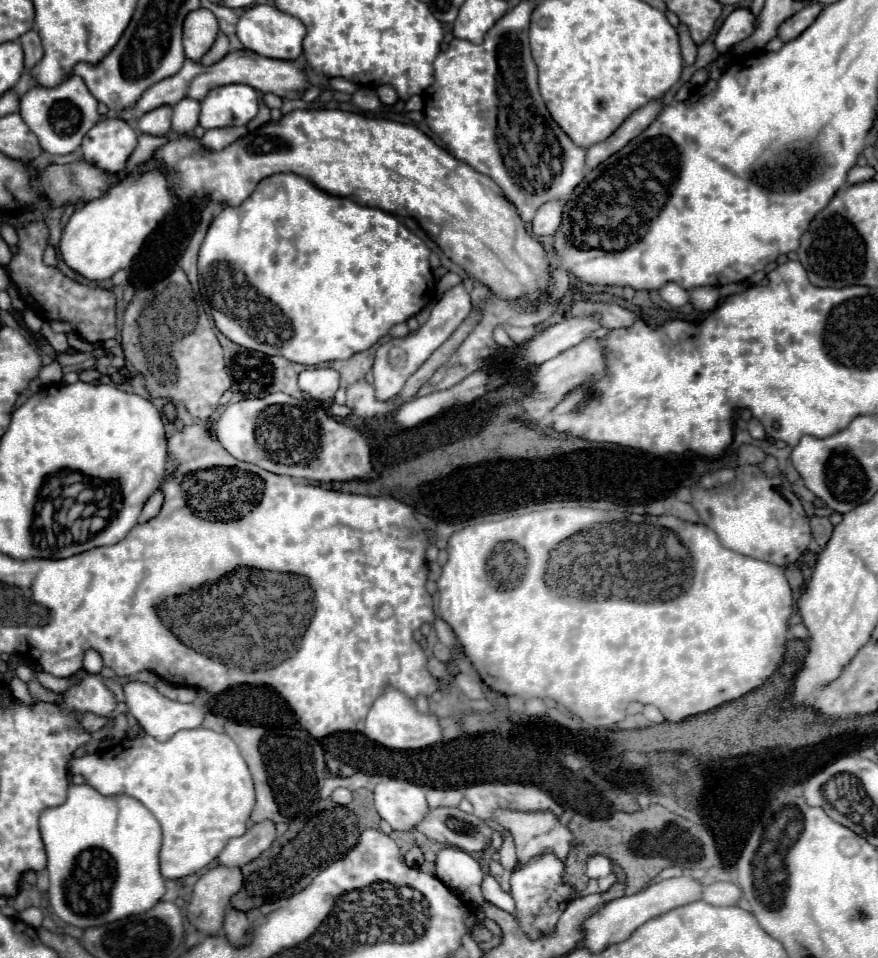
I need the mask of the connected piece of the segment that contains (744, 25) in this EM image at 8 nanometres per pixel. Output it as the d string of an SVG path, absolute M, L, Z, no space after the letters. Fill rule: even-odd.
M736 8L722 24L722 28L716 34L716 48L720 52L728 52L730 46L738 44L740 40L746 40L754 32L756 16L750 8Z

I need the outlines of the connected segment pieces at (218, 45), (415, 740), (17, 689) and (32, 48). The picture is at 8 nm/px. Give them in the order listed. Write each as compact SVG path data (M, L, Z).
M218 34L218 38L216 38L216 42L212 44L212 48L202 56L202 64L214 64L216 60L222 60L226 54L230 52L230 44L228 44L228 38L226 38L226 34Z
M386 686L382 694L374 700L368 716L366 716L366 732L364 732L372 742L378 742L386 748L394 750L420 750L432 744L442 742L442 728L438 722L438 716L432 712L418 712L416 704L412 698L402 694L400 690Z
M14 677L9 685L14 697L20 699L24 702L24 704L28 704L28 706L33 704L33 699L28 690L28 685L25 682L21 681L17 677Z
M28 30L24 36L18 38L18 42L22 44L24 50L24 62L26 62L26 70L30 70L32 66L36 66L42 58L42 44L40 44L40 36L36 30Z

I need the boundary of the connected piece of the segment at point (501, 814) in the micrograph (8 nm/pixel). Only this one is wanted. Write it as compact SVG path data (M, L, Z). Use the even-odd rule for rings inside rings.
M496 810L494 812L494 822L510 830L516 842L516 852L518 852L518 862L524 864L524 860L532 858L536 852L544 852L544 848L552 848L560 860L566 860L570 846L572 846L572 832L568 830L566 824L560 822L560 818L550 812L550 810L536 810L536 812L520 812L520 810Z

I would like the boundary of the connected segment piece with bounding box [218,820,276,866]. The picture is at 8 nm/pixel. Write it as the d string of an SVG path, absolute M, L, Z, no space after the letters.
M262 820L258 824L252 824L244 836L232 838L228 842L228 846L218 856L218 862L244 866L250 860L258 858L264 850L268 850L274 838L276 838L276 824L272 820Z

